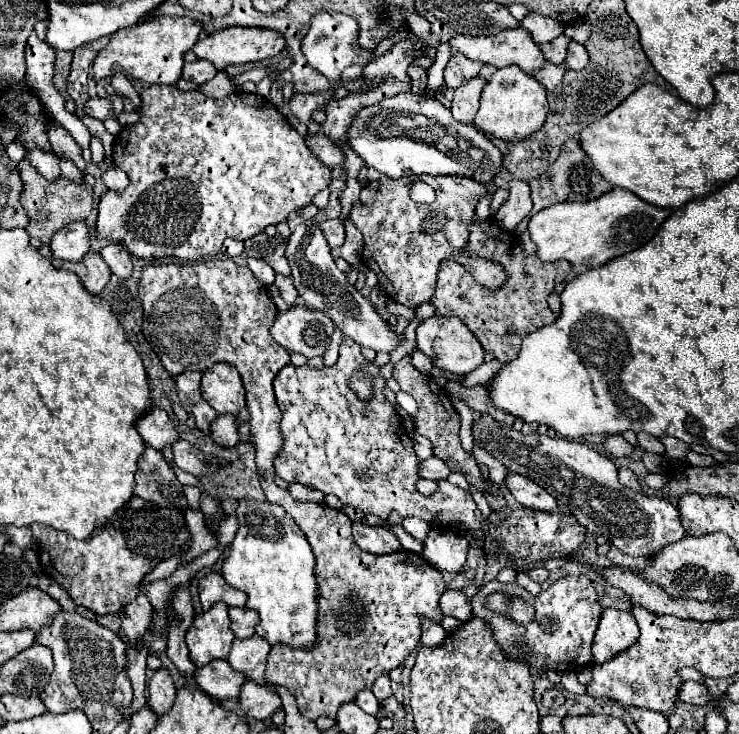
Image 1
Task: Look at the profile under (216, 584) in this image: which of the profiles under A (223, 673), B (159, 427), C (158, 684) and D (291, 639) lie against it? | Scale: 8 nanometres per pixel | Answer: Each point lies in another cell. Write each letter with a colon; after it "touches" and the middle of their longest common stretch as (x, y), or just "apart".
A: apart
B: apart
C: apart
D: touches (235, 587)

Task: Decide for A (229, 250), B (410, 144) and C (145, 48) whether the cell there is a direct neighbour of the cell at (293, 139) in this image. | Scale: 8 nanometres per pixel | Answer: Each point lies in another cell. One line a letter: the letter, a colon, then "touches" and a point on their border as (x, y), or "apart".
A: touches (229, 237)
B: apart
C: touches (160, 83)

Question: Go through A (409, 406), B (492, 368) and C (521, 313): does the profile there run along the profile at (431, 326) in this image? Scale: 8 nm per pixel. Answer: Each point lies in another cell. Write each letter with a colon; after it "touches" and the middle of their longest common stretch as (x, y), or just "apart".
A: apart
B: touches (473, 369)
C: touches (465, 326)

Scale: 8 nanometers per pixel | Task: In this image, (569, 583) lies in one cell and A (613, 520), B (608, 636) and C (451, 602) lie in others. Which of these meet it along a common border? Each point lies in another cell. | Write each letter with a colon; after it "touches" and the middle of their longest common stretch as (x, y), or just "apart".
A: apart
B: touches (594, 636)
C: touches (471, 607)

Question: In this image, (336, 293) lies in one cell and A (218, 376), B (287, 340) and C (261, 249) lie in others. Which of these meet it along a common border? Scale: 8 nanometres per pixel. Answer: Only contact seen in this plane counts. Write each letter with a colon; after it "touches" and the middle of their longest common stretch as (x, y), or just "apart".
A: apart
B: touches (319, 311)
C: touches (286, 257)

